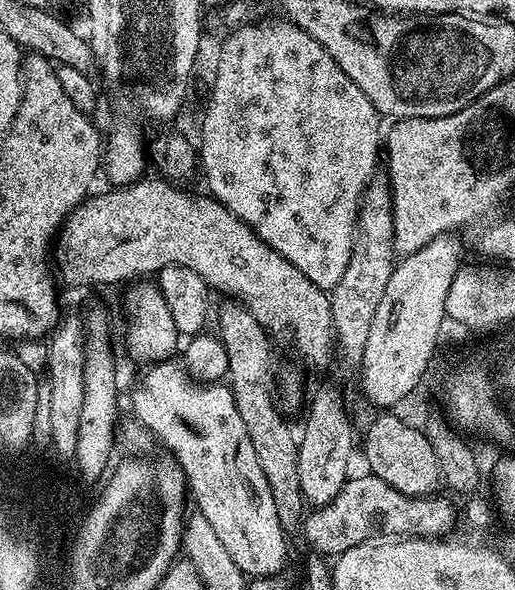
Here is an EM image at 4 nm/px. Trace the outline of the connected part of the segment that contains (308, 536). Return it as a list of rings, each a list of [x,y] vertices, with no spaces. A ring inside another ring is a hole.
[[[368,472],[346,479],[343,488],[325,507],[318,507],[304,517],[301,532],[309,548],[327,558],[336,558],[349,548],[380,538],[438,538],[453,532],[459,516],[445,498],[426,495],[411,497]]]

